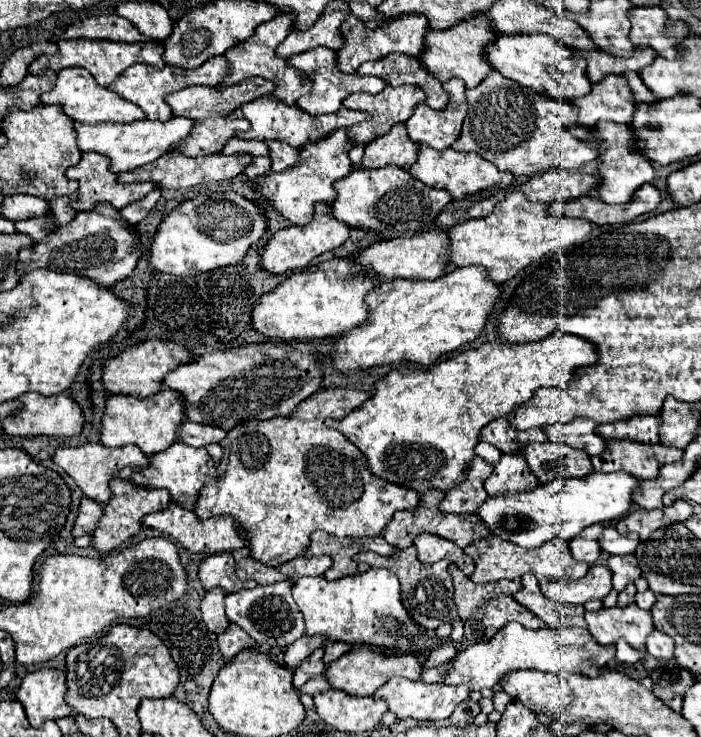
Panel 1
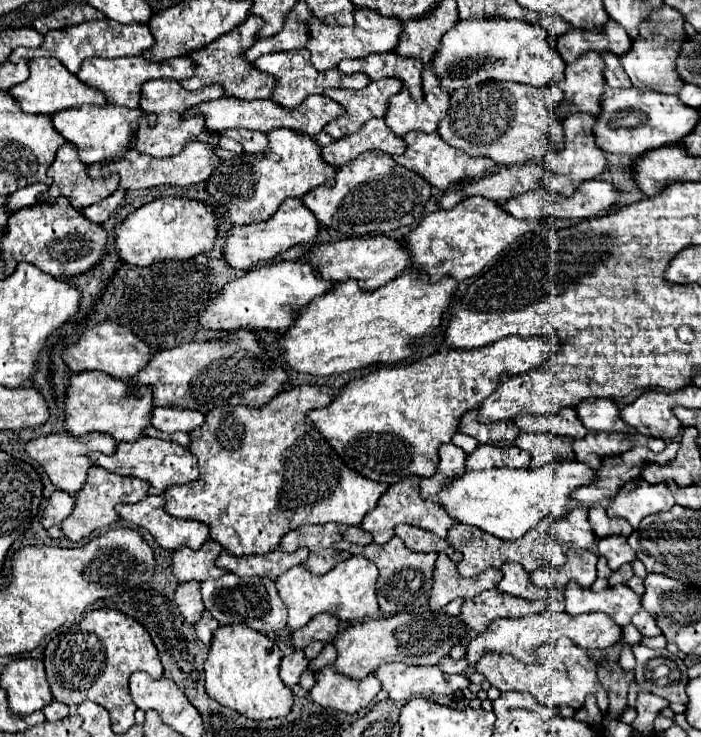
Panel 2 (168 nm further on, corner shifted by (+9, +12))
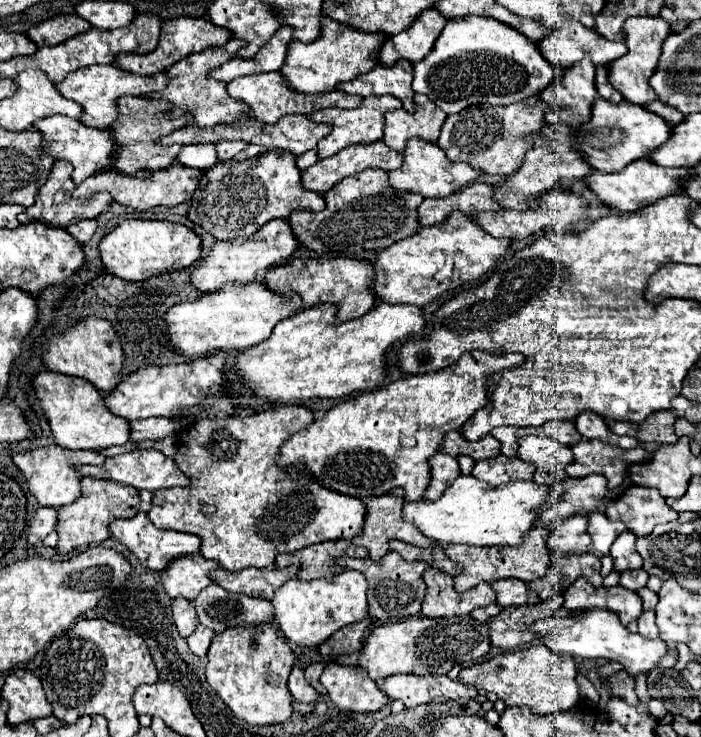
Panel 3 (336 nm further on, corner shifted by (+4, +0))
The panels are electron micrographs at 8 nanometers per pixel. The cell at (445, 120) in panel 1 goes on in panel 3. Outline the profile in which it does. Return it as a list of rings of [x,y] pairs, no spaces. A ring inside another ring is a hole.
[[[415,94],[413,102],[415,102],[413,114],[407,114],[403,108],[385,114],[383,142],[395,152],[401,152],[405,148],[405,142],[413,136],[423,138],[427,142],[437,142],[441,126],[447,118],[447,114],[441,112],[441,108],[437,108],[423,94]]]

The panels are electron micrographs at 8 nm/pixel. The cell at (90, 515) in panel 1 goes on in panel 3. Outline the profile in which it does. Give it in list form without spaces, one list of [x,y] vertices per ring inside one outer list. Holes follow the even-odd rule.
[[[39,508],[29,520],[29,532],[27,532],[27,542],[29,546],[37,546],[43,542],[43,538],[55,530],[57,524],[57,510],[55,508]]]

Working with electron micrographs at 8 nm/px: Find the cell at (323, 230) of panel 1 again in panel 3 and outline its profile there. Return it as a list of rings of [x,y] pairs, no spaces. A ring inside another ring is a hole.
[[[271,220],[269,224],[261,226],[255,234],[245,238],[235,238],[229,242],[215,242],[209,250],[209,254],[199,262],[199,266],[191,272],[191,284],[199,292],[213,292],[229,282],[253,282],[259,280],[259,274],[265,270],[283,264],[295,250],[297,240],[293,240],[293,232],[289,232],[289,226],[285,220]]]

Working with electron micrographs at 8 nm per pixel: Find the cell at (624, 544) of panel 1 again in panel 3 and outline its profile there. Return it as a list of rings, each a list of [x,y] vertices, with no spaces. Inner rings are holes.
[[[591,512],[587,520],[589,520],[589,534],[593,538],[593,550],[599,554],[609,554],[611,544],[625,530],[625,524],[613,522],[601,512]]]

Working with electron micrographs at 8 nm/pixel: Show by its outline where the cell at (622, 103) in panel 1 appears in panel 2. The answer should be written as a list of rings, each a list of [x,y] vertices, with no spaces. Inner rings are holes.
[[[588,52],[576,64],[566,66],[566,78],[558,84],[564,92],[564,112],[586,112],[594,118],[600,116],[600,98],[608,86],[602,70],[604,60],[596,52]]]

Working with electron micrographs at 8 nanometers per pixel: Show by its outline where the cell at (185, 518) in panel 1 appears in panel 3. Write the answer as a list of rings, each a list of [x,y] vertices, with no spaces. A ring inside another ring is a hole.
[[[139,512],[137,516],[133,516],[129,520],[115,520],[109,526],[109,532],[113,538],[117,538],[121,544],[125,544],[143,566],[157,570],[157,572],[161,572],[177,556],[189,556],[189,554],[199,552],[199,538],[197,536],[181,534],[175,530],[159,530],[153,524],[149,524],[149,518],[145,512]]]

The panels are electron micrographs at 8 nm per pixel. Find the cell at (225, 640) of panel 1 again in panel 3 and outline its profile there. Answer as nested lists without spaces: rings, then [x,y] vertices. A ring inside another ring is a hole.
[[[197,626],[195,632],[187,638],[187,644],[189,644],[189,650],[201,658],[207,656],[207,650],[209,650],[209,644],[211,644],[211,638],[213,638],[213,632],[209,632],[209,628],[205,626]]]

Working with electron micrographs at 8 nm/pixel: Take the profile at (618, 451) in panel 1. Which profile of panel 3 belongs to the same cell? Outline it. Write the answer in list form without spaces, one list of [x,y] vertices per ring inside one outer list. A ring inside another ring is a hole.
[[[581,440],[573,448],[573,464],[565,470],[567,476],[583,478],[589,474],[601,474],[607,478],[607,486],[617,488],[631,464],[643,462],[649,452],[637,446],[635,450],[621,450],[601,440]]]

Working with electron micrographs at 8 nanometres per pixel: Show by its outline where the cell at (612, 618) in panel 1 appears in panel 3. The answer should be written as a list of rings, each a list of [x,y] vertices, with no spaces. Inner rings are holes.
[[[581,578],[575,580],[563,594],[567,610],[581,612],[587,608],[609,608],[621,618],[621,624],[625,626],[631,620],[637,620],[643,610],[639,594],[623,588],[621,584],[605,588],[605,586],[593,586],[589,580]]]

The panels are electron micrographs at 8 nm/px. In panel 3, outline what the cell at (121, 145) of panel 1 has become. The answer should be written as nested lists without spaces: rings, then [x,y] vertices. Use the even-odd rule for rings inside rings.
[[[49,116],[45,120],[37,120],[33,124],[33,128],[37,132],[41,132],[43,148],[47,150],[47,154],[53,160],[71,162],[71,166],[73,166],[71,178],[75,180],[75,184],[79,184],[81,180],[91,176],[93,172],[101,172],[101,170],[109,168],[109,164],[111,164],[113,138],[109,136],[107,130],[97,130],[97,128],[93,130],[89,126],[83,126],[79,120],[73,120],[73,118],[67,118],[67,116]]]

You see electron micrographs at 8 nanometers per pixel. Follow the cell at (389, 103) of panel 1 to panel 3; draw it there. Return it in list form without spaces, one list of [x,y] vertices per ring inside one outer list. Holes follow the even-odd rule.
[[[385,94],[385,96],[369,96],[363,98],[359,108],[353,110],[343,110],[343,108],[327,108],[327,110],[317,110],[309,114],[309,120],[313,122],[325,122],[331,124],[331,132],[317,144],[317,156],[319,158],[329,158],[333,154],[337,154],[339,150],[351,146],[351,144],[371,144],[381,140],[383,136],[383,120],[385,120],[385,112],[401,108],[401,100]]]

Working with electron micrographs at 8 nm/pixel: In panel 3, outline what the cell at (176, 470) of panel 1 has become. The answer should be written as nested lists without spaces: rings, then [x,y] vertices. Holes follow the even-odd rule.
[[[137,448],[113,458],[105,458],[103,466],[81,466],[79,468],[81,476],[91,476],[91,478],[111,478],[119,484],[127,484],[133,486],[137,490],[145,488],[145,490],[159,490],[159,488],[171,488],[171,486],[189,486],[189,478],[177,468],[173,458],[163,456],[157,450],[145,450],[145,448]]]

